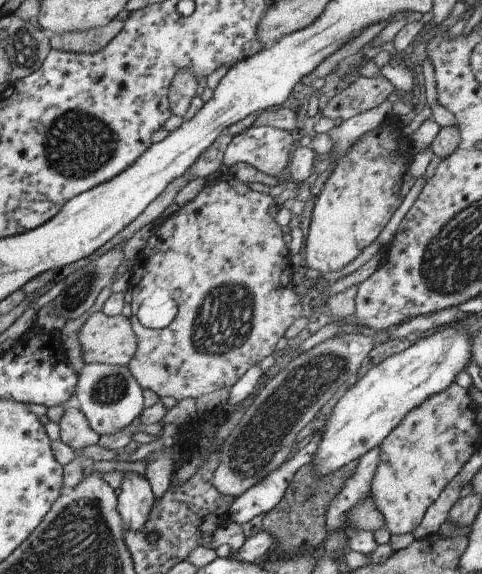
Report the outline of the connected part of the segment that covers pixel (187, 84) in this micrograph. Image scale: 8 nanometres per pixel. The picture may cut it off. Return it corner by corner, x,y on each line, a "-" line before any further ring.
189,69
177,71
168,86
168,103
170,111
177,116
183,116
189,106
189,101
195,96
197,78

